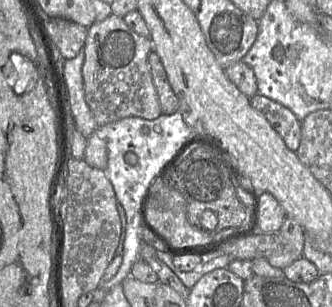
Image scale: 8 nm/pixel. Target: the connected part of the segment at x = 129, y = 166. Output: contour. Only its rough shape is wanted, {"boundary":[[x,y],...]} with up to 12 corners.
{"boundary":[[181,113],[98,126],[104,173],[126,214],[122,263],[140,259],[141,204],[153,179],[193,139]]}

